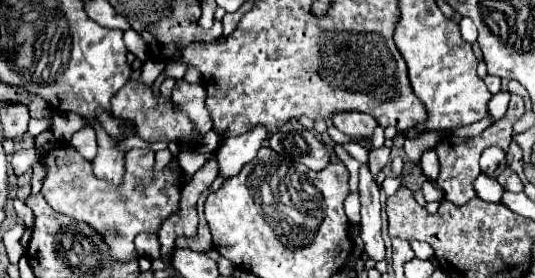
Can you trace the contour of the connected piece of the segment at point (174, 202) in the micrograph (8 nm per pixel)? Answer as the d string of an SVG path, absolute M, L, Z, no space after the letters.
M63 145L53 149L45 157L49 175L43 183L41 195L47 203L77 221L89 223L95 231L99 231L109 249L113 259L131 261L137 257L133 237L139 233L157 233L161 223L177 211L181 199L181 183L177 179L175 167L177 159L167 165L161 173L153 173L155 155L151 149L131 149L125 157L125 183L114 185L100 180L93 175L92 163L83 159L71 145Z

